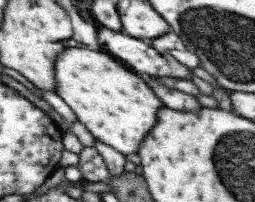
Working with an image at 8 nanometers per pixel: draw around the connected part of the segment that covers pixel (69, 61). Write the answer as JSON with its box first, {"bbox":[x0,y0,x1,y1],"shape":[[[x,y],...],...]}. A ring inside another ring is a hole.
{"bbox":[54,48,162,154],"shape":[[[64,48],[54,59],[54,80],[56,80],[56,94],[64,100],[74,112],[76,120],[84,124],[84,128],[100,142],[112,146],[120,154],[132,154],[136,152],[142,136],[154,126],[156,122],[156,110],[162,106],[158,98],[148,90],[148,86],[132,72],[118,66],[114,60],[110,60],[102,52],[86,50],[86,48]]]}

